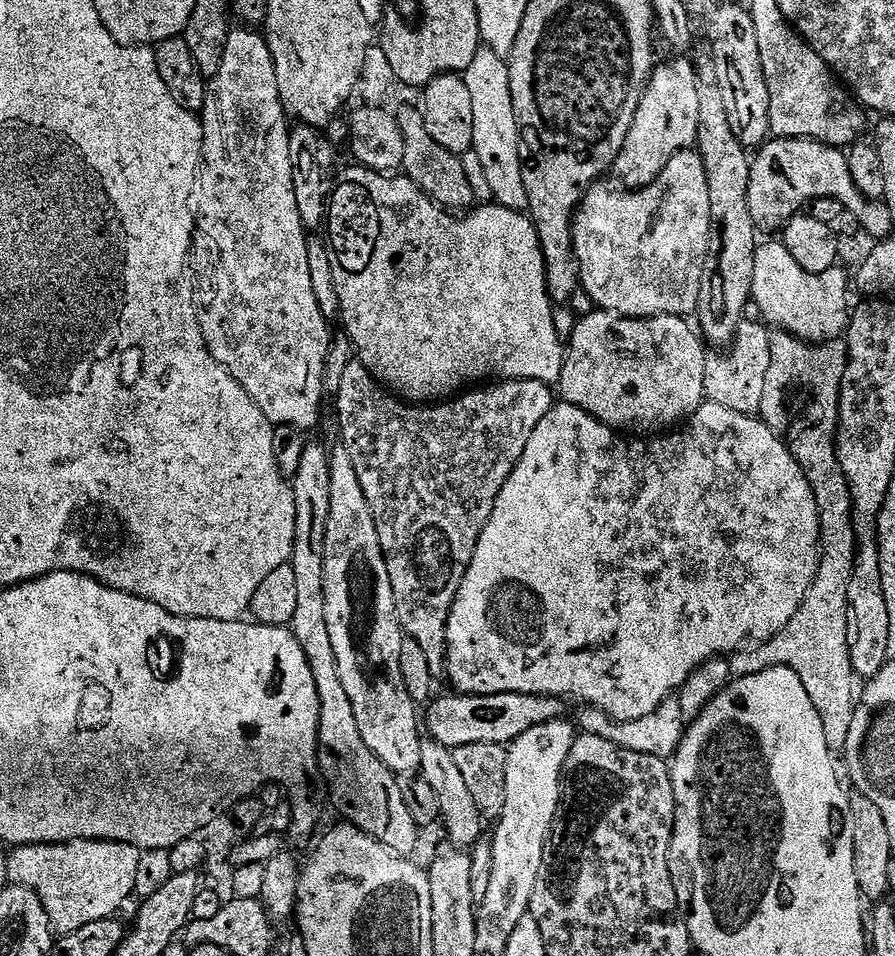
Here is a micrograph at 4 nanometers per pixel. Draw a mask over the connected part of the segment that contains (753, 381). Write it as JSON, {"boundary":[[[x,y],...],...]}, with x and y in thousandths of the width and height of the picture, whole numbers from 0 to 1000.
{"boundary":[[[832,336],[815,363],[815,370],[792,371],[789,381],[790,397],[787,401],[788,413],[792,417],[801,423],[815,424],[826,431],[839,432],[841,423],[850,421],[859,411],[858,388],[873,358],[880,350],[873,343],[865,344],[854,339]]]}

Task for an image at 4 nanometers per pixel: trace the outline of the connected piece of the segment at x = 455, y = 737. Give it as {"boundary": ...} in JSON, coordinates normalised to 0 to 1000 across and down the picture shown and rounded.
{"boundary":[[[562,724],[546,728],[508,727],[485,733],[478,745],[478,753],[476,749],[477,765],[479,762],[484,772],[497,778],[496,782],[501,785],[523,785],[530,778],[568,780],[593,760],[631,748],[631,733],[619,728],[598,728],[582,724]]]}

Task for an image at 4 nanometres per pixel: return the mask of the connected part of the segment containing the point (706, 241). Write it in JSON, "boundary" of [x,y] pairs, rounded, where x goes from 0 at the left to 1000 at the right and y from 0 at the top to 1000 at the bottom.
{"boundary":[[[765,157],[758,160],[737,180],[737,185],[722,197],[714,199],[692,199],[674,197],[674,191],[667,190],[653,203],[651,209],[646,214],[646,221],[641,226],[639,249],[644,258],[644,266],[649,274],[649,287],[651,300],[657,300],[657,305],[667,314],[672,323],[685,328],[692,328],[698,333],[723,333],[725,331],[762,331],[768,332],[782,318],[782,309],[788,309],[789,298],[793,293],[793,280],[791,285],[791,271],[798,268],[798,251],[796,255],[796,230],[798,234],[798,212],[794,207],[794,195],[790,190],[790,176],[787,173],[787,164],[778,157]]]}

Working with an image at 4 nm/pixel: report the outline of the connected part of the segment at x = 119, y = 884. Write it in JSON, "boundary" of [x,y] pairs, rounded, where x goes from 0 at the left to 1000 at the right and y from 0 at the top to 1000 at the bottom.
{"boundary":[[[80,879],[76,883],[29,883],[18,885],[9,892],[9,918],[15,925],[30,925],[45,937],[54,959],[58,962],[58,970],[64,976],[75,977],[83,973],[92,973],[92,969],[101,969],[101,964],[118,962],[131,957],[130,953],[137,948],[152,931],[152,915],[154,914],[154,902],[156,901],[158,888],[151,887],[149,883],[132,883],[123,879]]]}

